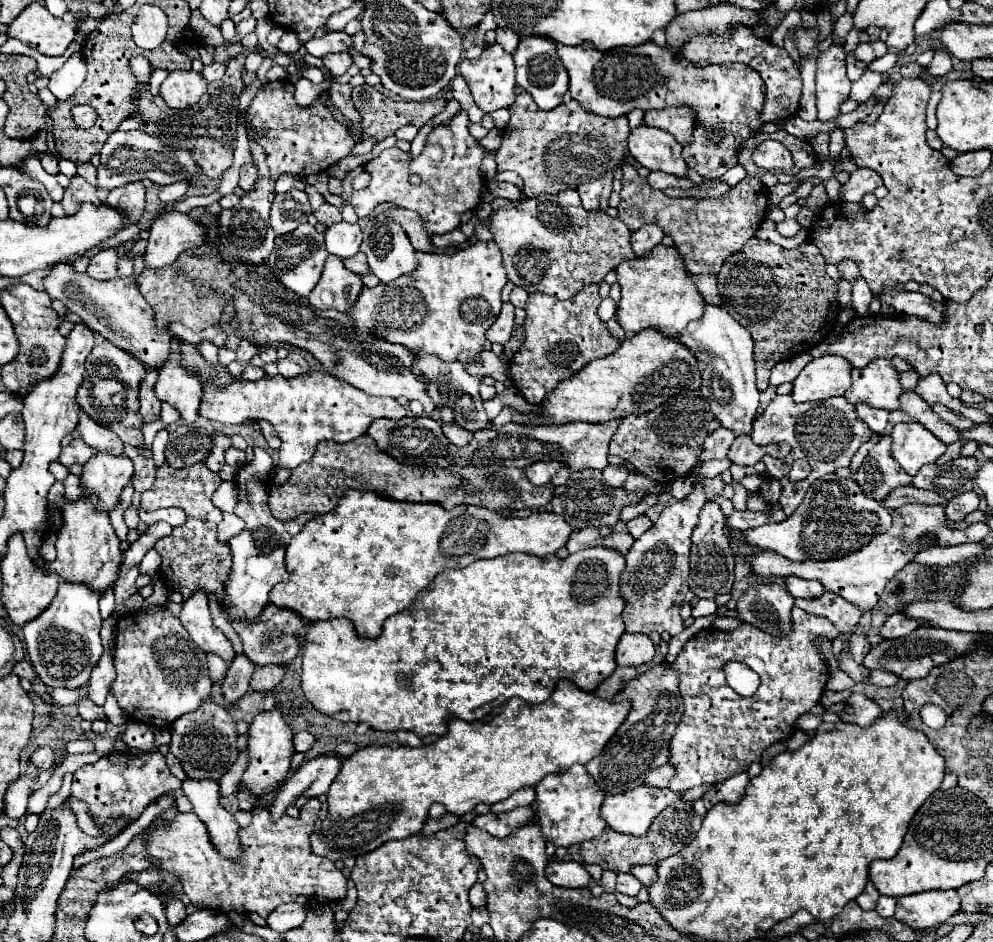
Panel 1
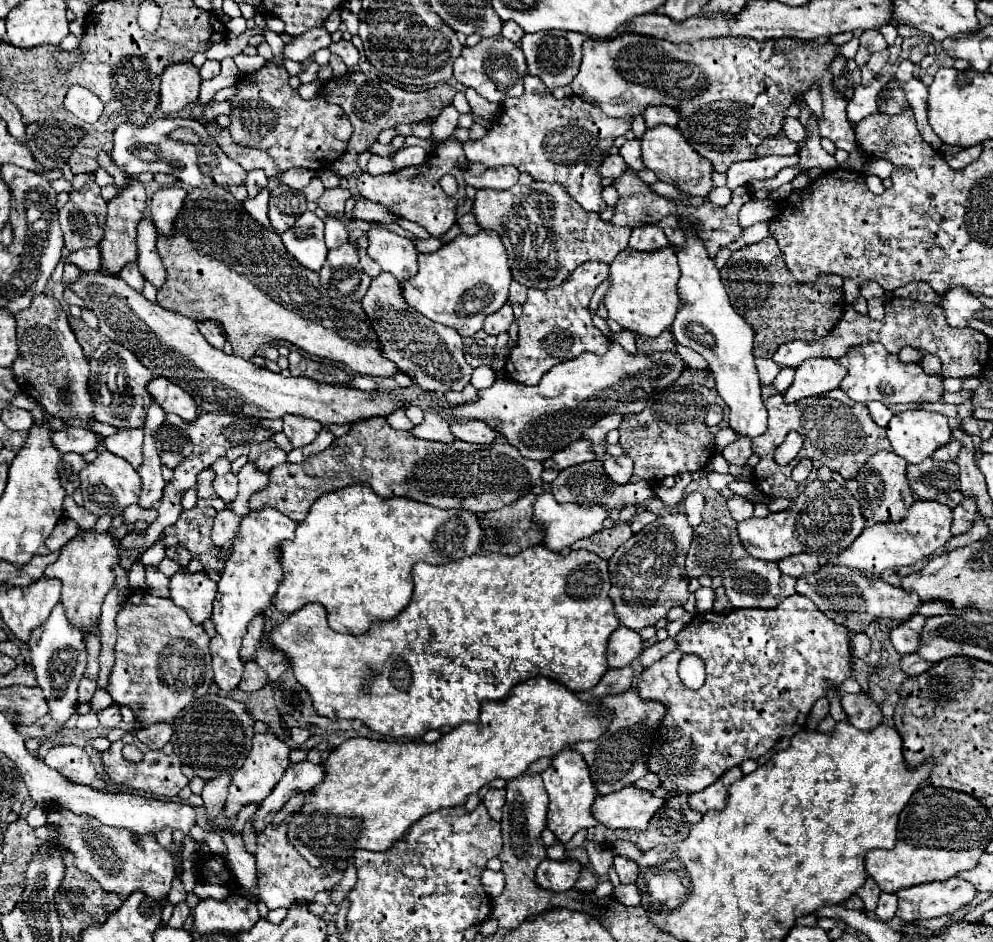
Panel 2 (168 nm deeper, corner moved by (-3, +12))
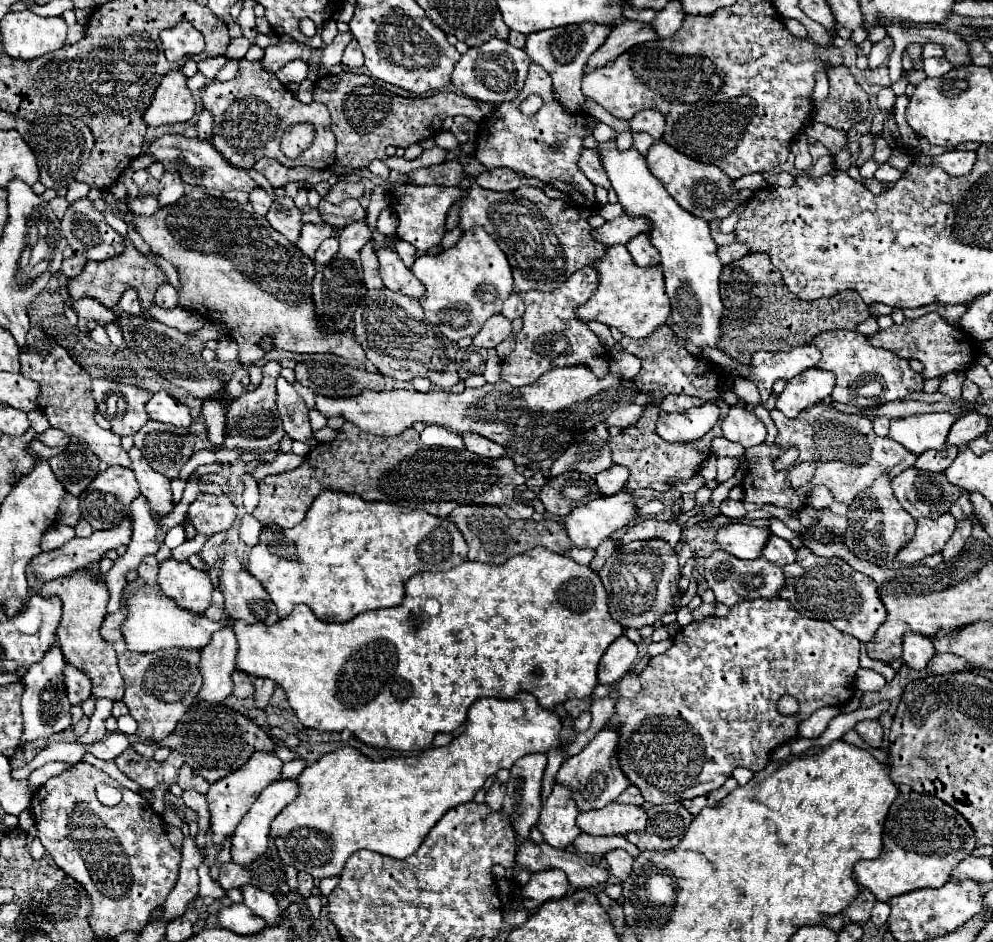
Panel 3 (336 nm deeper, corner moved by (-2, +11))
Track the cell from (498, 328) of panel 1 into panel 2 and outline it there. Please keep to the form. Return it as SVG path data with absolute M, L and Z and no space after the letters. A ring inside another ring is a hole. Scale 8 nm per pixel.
M506 302L496 314L486 316L486 320L484 320L484 330L486 330L486 334L494 334L494 336L496 336L496 334L508 330L512 322L514 322L512 306Z

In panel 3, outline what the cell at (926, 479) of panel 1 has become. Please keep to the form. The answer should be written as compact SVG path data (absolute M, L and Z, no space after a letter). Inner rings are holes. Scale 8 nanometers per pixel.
M915 467L893 479L891 487L897 501L913 519L927 517L929 513L947 513L961 493L947 483L943 473L917 471Z

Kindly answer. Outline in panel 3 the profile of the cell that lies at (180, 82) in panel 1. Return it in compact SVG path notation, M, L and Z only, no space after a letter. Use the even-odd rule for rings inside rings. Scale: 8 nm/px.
M171 71L161 79L151 105L143 113L143 121L149 127L159 127L167 123L189 121L193 115L195 101L187 91L187 77L183 77L181 71Z

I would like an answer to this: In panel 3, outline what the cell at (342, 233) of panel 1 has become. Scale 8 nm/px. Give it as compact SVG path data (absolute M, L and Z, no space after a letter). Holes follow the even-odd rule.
M335 237L323 241L321 247L319 247L317 253L315 253L315 265L325 265L325 263L329 263L329 261L335 257L337 249L339 249L339 241L337 241Z

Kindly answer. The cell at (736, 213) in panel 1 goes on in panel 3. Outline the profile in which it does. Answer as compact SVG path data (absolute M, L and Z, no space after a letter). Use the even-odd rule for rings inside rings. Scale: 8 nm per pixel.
M621 215L613 221L607 221L603 227L593 229L593 239L607 247L627 245L643 231L649 231L649 223L645 223L645 219L629 219L627 215Z

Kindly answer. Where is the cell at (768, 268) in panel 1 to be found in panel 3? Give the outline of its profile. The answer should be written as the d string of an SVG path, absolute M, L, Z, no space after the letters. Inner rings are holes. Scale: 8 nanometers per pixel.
M751 253L725 265L719 289L725 311L717 349L745 365L755 351L789 351L791 347L807 345L809 339L821 331L855 329L871 317L869 305L865 305L859 295L853 295L853 291L843 291L843 295L817 301L797 299L797 295L785 287L781 273L773 267L771 259L761 253Z

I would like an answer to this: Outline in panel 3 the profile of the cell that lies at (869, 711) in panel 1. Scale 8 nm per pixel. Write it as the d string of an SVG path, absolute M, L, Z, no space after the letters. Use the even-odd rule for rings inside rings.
M859 721L855 725L855 731L859 733L859 737L869 743L871 747L881 747L883 741L883 729L879 725L879 721Z

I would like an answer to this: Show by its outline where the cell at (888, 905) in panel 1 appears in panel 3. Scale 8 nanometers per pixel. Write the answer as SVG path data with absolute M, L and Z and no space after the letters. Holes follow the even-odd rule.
M875 903L875 907L873 907L873 913L871 913L871 923L875 923L875 925L885 925L887 923L887 917L889 917L889 911L891 911L891 907L887 905L887 903Z

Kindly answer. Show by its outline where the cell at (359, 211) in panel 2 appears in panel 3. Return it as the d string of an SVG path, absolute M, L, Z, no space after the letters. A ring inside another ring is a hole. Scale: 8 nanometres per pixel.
M325 199L319 203L319 215L325 223L335 223L335 227L345 227L353 221L365 219L365 209L357 199L347 199L339 205L331 205Z

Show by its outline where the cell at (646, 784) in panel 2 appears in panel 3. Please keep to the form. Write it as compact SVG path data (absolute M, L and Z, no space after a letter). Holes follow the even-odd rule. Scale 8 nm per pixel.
M627 787L627 791L623 791L617 799L615 799L615 803L625 803L625 805L637 805L637 807L641 807L645 801L641 799L641 791L637 791L637 787Z

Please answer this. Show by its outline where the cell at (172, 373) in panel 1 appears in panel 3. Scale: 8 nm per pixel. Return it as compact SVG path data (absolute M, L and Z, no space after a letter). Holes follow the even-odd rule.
M165 391L155 393L151 397L151 401L147 403L145 411L147 411L149 419L153 419L153 421L169 423L169 425L175 425L175 427L189 427L191 425L189 409L183 403L169 397Z

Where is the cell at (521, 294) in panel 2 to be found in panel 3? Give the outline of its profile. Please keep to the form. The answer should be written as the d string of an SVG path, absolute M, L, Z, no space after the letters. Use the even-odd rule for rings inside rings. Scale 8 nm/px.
M513 293L507 301L505 301L505 305L503 305L503 315L509 319L509 321L513 321L513 319L517 319L517 317L523 317L523 311L525 311L525 305L521 303L521 299L519 299L519 295L517 293Z

